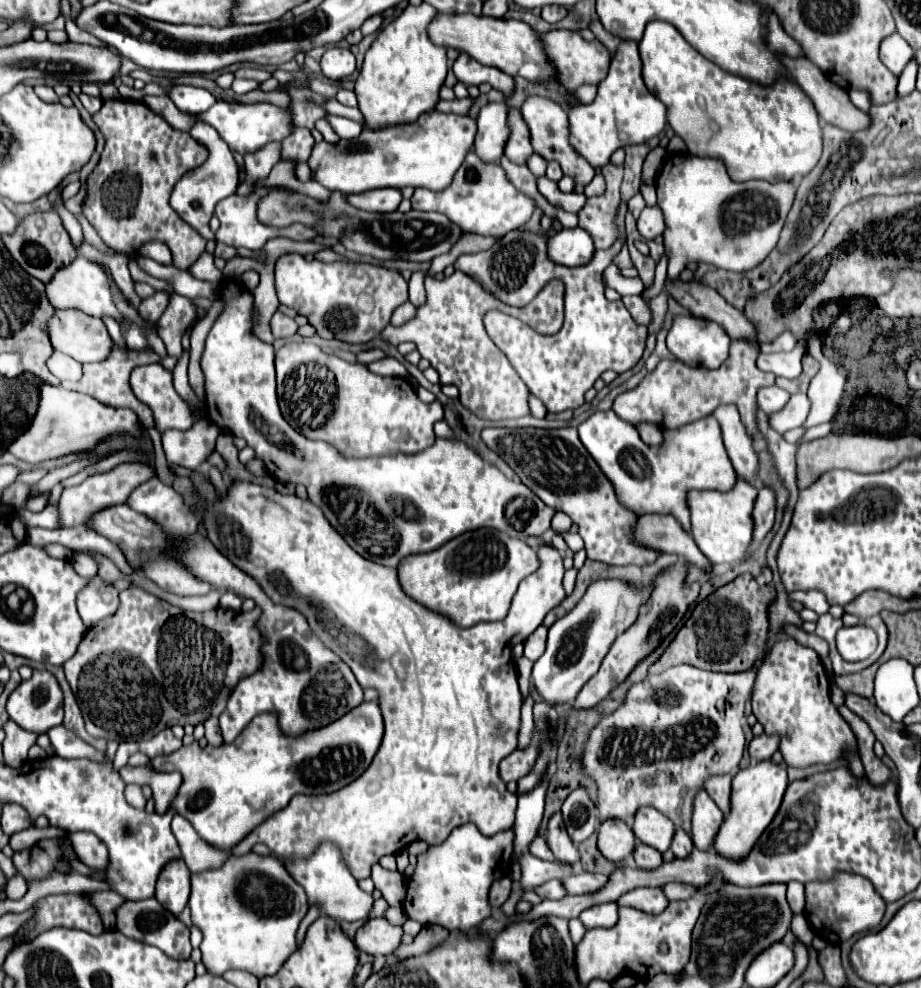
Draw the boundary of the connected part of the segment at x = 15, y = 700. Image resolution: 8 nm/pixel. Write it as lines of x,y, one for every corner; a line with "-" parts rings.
34,669
34,675
28,681
22,681
8,697
6,711
14,723
18,723
22,729
32,731
36,735
46,733
48,729
62,725
64,719
64,709
62,709
62,691
54,675
48,671
38,671

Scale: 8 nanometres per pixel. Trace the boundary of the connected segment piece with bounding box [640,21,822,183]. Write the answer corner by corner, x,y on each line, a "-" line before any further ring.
650,21
640,39
642,77
648,89
668,105
668,123
684,139
688,153
714,157
726,165
732,181
792,181
806,177
820,161
822,127
810,97
790,79
764,87
722,71
700,55
666,21

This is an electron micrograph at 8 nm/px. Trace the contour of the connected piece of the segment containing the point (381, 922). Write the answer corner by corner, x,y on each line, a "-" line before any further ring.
370,919
356,933
356,945
368,955
390,955
402,945
402,927
392,925
388,919

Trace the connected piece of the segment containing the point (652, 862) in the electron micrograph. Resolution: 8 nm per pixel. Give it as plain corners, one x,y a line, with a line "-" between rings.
636,843
634,863
636,863
636,867
640,867
640,869
652,871
652,869
658,869
658,867
664,863
664,859
662,859
662,855
660,855
656,849
652,849
652,847
644,845
644,843

